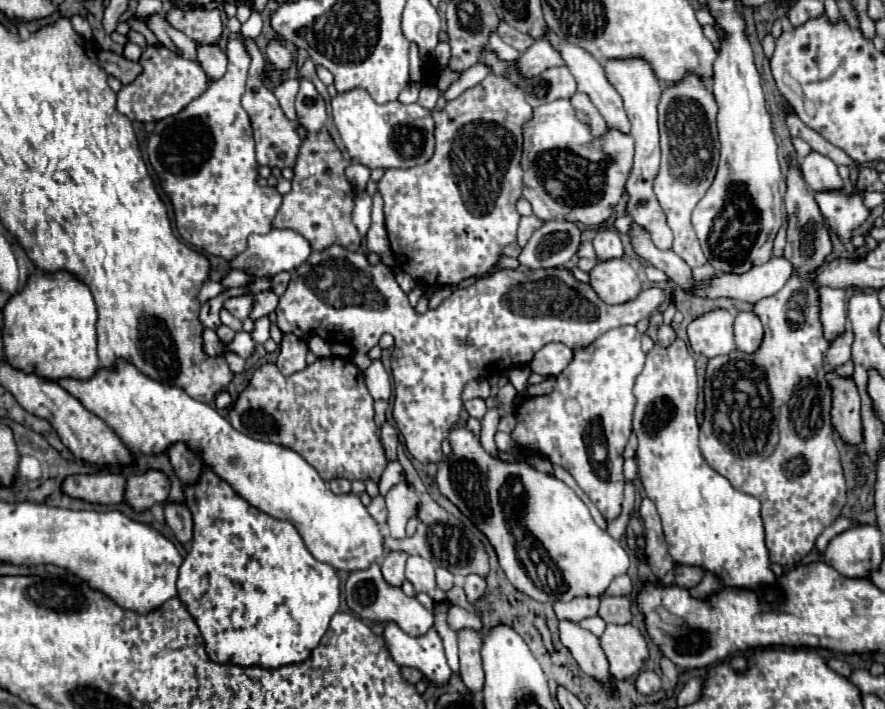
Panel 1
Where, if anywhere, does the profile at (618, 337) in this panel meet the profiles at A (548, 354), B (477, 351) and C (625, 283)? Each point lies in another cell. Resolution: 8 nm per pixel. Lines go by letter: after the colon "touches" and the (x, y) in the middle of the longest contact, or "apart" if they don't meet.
A: touches (567, 365)
B: touches (604, 333)
C: apart

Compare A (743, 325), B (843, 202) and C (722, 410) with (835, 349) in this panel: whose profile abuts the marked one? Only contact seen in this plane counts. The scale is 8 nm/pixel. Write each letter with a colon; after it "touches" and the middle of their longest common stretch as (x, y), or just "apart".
A: apart
B: apart
C: touches (825, 356)

